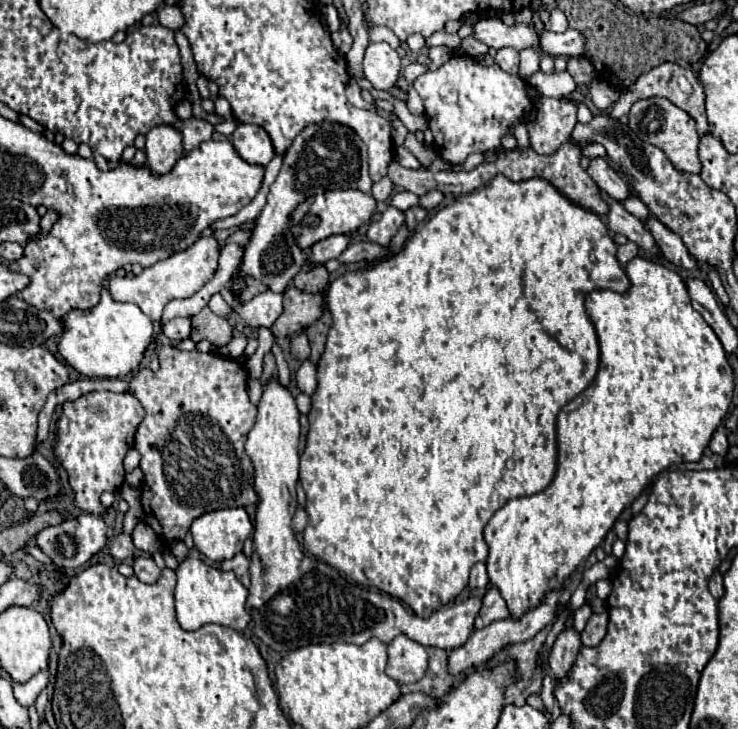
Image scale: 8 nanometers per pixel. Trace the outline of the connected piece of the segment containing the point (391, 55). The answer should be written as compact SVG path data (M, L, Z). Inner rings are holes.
M386 42L368 44L362 70L376 90L390 90L400 78L400 58Z

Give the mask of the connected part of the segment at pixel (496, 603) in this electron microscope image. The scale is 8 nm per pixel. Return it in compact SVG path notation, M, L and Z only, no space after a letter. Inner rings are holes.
M490 586L482 598L482 610L476 618L476 628L482 628L494 620L504 620L504 618L510 618L510 610L508 610L500 590Z

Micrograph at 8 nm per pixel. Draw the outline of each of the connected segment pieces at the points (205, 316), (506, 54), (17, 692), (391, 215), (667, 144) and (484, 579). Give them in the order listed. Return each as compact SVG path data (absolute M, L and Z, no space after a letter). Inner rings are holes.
M204 308L194 316L194 326L192 326L190 338L194 342L200 342L206 338L216 346L226 346L232 340L232 326L226 318L216 316L210 308Z
M502 48L502 50L498 50L494 62L496 62L502 70L506 70L508 74L518 74L520 56L518 56L516 50L512 50L512 48Z
M47 667L46 669L38 672L34 678L30 678L28 682L24 684L14 684L14 696L16 700L22 704L22 706L32 706L38 698L38 694L42 692L42 688L46 688L50 678L50 671Z
M388 206L388 208L380 214L380 218L370 224L366 236L368 236L370 242L380 244L380 246L386 246L386 244L392 240L392 236L398 232L398 228L400 228L402 224L404 224L404 214L402 214L398 208Z
M646 98L634 102L634 106L628 112L628 124L638 138L642 138L648 144L658 146L666 158L674 164L680 172L698 174L700 172L700 160L698 160L698 142L700 136L696 132L696 122L678 106L674 106L668 98Z
M478 562L472 566L472 572L470 572L470 582L468 586L470 588L486 588L488 586L488 574L486 574L486 564L484 562Z

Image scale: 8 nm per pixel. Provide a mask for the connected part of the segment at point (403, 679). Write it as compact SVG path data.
M396 636L388 644L386 674L398 684L412 684L422 680L428 670L426 648L406 636Z

